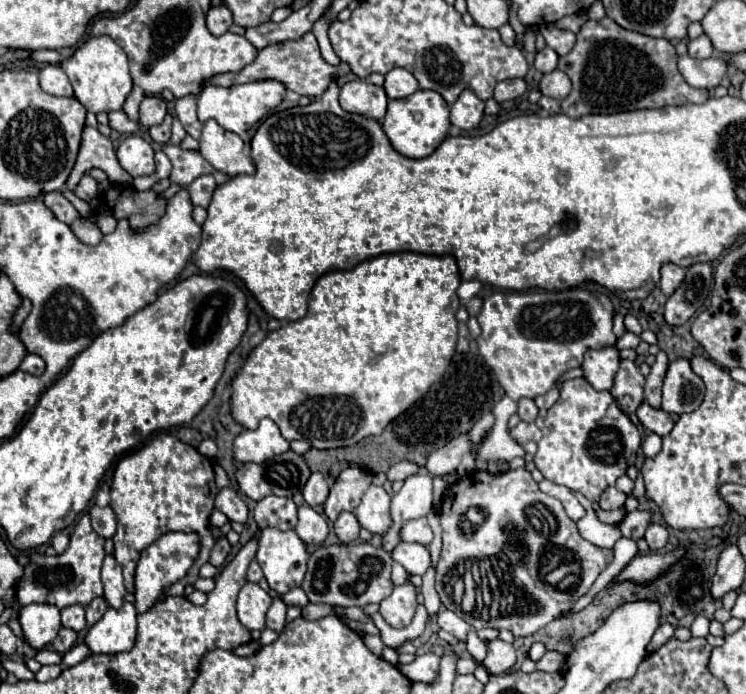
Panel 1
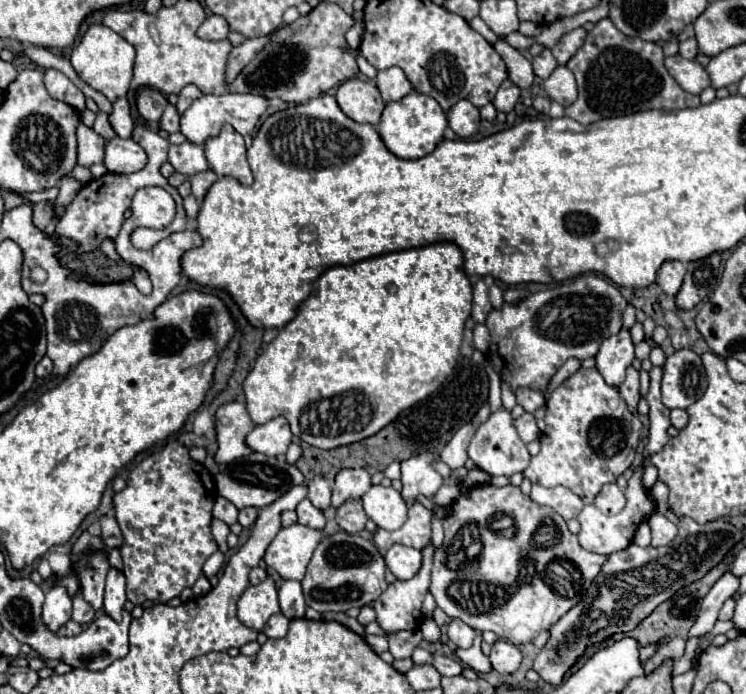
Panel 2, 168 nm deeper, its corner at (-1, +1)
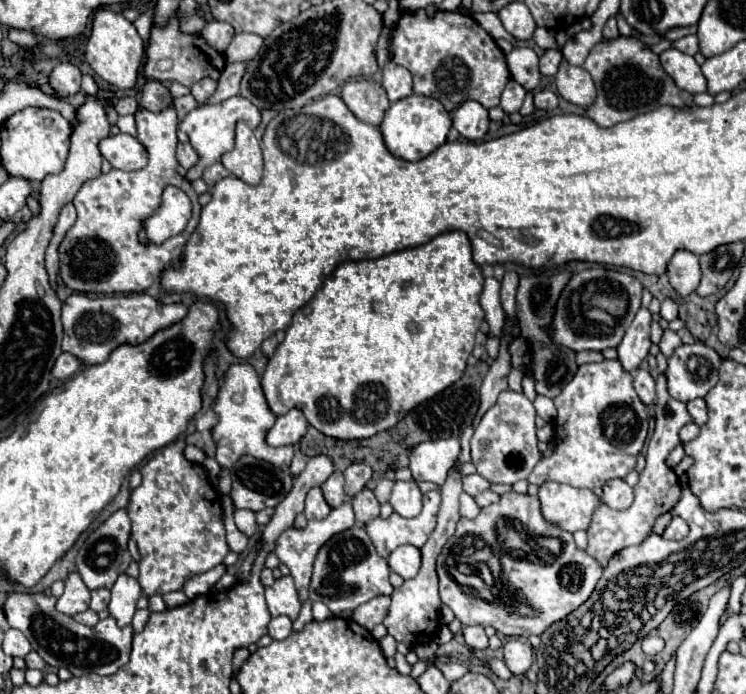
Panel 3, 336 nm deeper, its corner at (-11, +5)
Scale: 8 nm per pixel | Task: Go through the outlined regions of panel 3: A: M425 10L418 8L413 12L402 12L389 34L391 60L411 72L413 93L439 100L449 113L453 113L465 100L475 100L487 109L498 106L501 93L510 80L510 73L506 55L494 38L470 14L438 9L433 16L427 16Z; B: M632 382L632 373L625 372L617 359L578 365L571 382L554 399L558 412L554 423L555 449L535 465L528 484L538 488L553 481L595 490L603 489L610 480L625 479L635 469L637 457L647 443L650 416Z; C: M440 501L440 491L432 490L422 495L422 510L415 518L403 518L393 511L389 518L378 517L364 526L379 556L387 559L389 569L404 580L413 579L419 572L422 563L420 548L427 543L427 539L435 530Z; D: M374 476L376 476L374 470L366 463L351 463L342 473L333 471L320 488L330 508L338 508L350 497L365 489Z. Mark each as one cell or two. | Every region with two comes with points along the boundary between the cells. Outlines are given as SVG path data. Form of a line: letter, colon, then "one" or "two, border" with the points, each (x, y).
A: one
B: one
C: two, border (419, 548), (410, 543), (402, 544), (387, 558)
D: two, border (342, 472), (343, 490), (347, 499)

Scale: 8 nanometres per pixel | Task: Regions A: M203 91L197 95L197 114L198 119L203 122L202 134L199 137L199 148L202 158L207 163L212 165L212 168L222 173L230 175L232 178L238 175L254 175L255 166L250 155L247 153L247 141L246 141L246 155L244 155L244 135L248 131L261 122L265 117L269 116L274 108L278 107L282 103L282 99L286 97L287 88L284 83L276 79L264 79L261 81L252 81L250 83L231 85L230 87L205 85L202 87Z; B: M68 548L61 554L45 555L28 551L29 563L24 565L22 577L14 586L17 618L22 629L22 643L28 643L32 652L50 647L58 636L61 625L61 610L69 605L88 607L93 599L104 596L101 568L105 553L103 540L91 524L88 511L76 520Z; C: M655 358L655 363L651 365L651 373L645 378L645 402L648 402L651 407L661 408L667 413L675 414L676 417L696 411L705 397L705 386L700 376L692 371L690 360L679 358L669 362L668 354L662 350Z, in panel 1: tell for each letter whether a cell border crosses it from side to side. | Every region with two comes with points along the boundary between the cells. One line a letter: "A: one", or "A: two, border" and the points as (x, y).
A: two, border (203, 122), (208, 118), (213, 118), (221, 126), (242, 136)
B: two, border (16, 607), (31, 602), (46, 602), (53, 604), (60, 610)
C: two, border (669, 362), (660, 391), (661, 407)

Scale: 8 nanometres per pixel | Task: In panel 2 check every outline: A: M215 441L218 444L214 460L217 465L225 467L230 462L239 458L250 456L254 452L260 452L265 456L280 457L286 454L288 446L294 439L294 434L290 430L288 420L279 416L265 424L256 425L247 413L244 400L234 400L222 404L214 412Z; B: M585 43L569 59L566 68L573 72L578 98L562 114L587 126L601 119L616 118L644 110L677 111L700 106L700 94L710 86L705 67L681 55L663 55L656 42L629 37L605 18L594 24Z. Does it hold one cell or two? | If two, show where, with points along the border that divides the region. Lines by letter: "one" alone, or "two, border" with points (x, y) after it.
A: two, border (256, 425), (245, 437), (245, 442), (254, 451)
B: two, border (666, 56), (663, 59), (663, 65), (668, 73), (683, 89), (698, 96)

